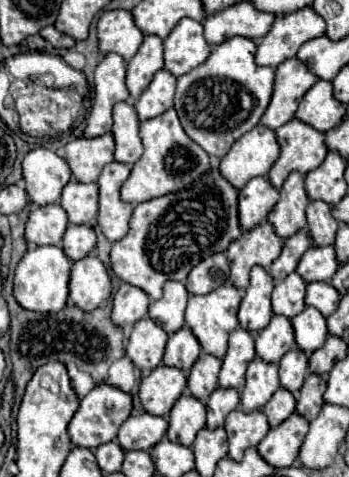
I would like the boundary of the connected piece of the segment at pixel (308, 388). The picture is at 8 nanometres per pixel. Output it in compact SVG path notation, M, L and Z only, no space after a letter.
M309 374L299 390L297 414L303 416L307 422L311 422L323 406L323 386L327 386L327 382L321 376Z

